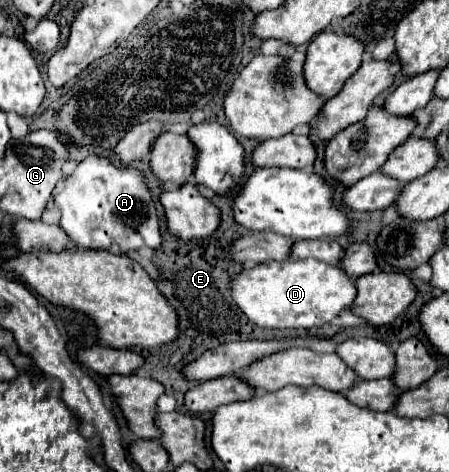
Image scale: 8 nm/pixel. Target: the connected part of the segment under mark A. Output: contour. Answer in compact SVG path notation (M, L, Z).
M90 155L66 179L66 187L54 195L54 203L62 209L60 227L70 235L70 239L74 239L76 247L80 247L80 249L110 249L110 245L116 243L124 251L136 251L140 247L158 249L162 245L158 209L156 209L154 197L152 197L140 169L114 165L108 157Z

